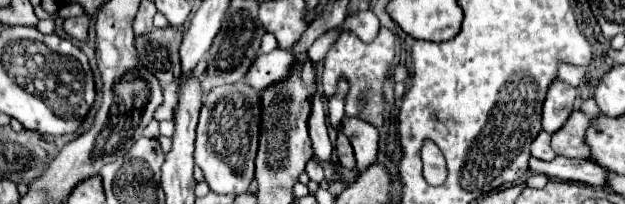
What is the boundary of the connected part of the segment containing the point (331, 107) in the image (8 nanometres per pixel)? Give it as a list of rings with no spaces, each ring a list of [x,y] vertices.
[[[342,80],[338,84],[338,94],[328,102],[328,122],[334,130],[340,130],[342,126],[342,118],[344,118],[344,96],[346,96],[346,82]]]

